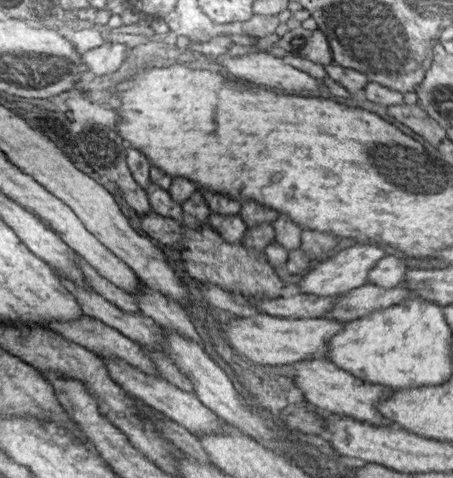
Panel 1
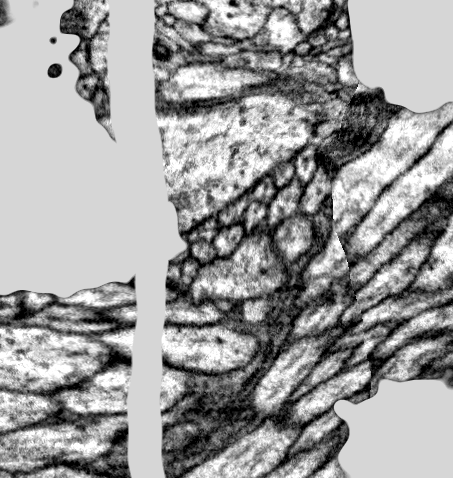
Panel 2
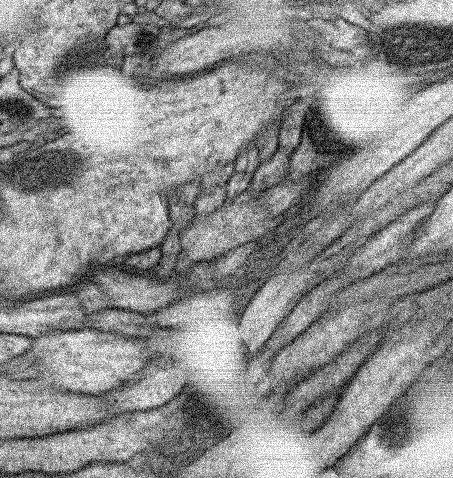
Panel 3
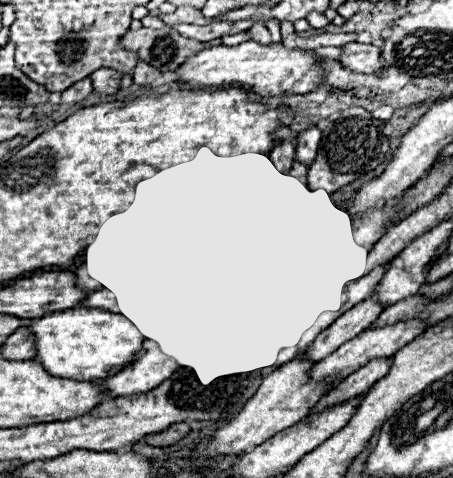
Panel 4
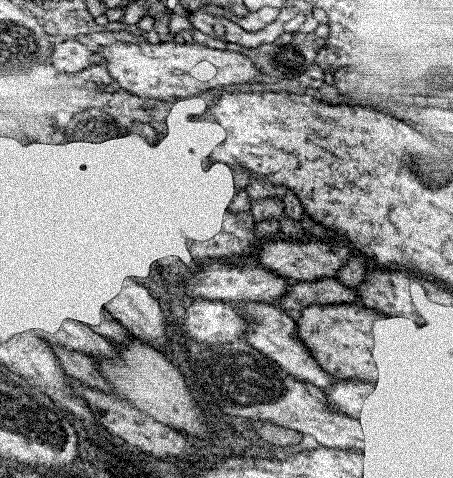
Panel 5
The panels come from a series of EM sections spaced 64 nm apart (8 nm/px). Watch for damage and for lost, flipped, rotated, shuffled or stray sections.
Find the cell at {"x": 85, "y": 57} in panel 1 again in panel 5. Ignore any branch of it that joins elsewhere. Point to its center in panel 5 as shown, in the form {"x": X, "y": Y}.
{"x": 70, "y": 57}

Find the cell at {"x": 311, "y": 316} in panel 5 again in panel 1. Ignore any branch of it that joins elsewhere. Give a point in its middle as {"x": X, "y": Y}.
{"x": 407, "y": 344}

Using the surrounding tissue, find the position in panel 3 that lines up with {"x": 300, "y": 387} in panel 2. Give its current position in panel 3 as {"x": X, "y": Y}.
{"x": 261, "y": 353}

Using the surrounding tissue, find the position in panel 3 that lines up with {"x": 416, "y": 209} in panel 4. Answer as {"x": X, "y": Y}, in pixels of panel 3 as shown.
{"x": 406, "y": 182}

